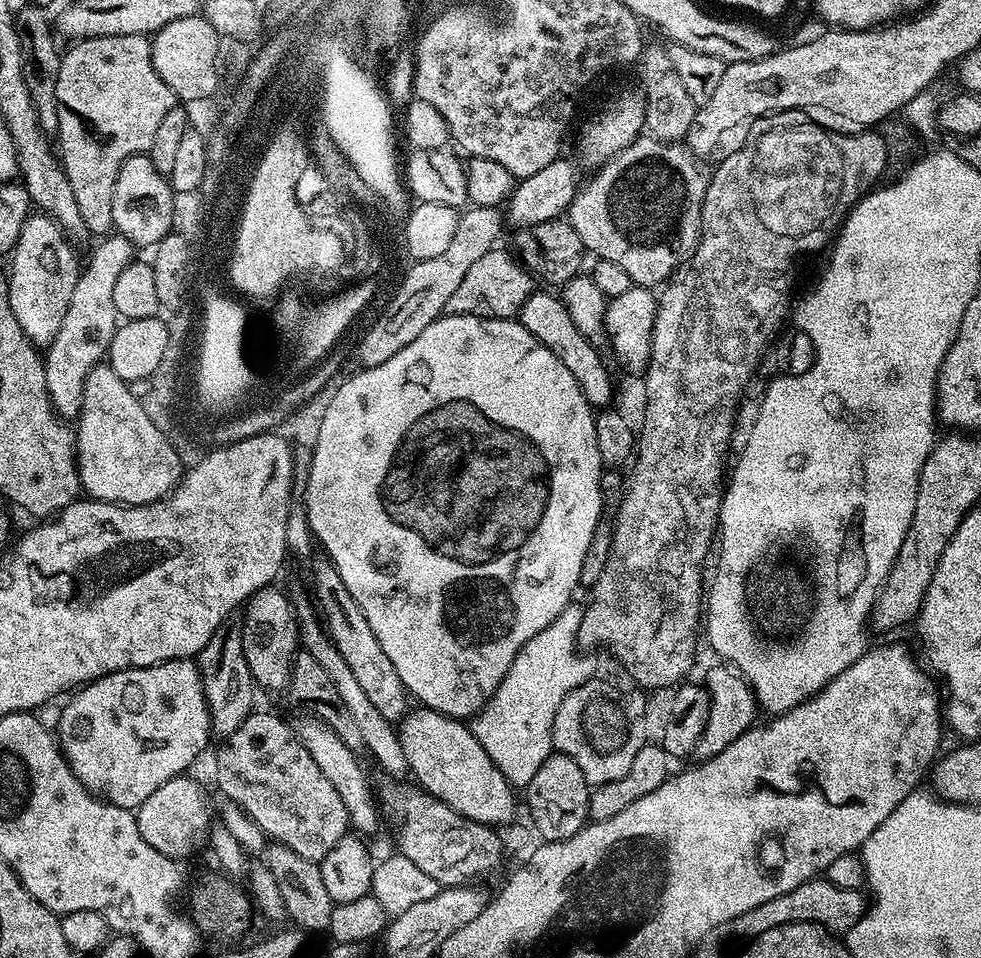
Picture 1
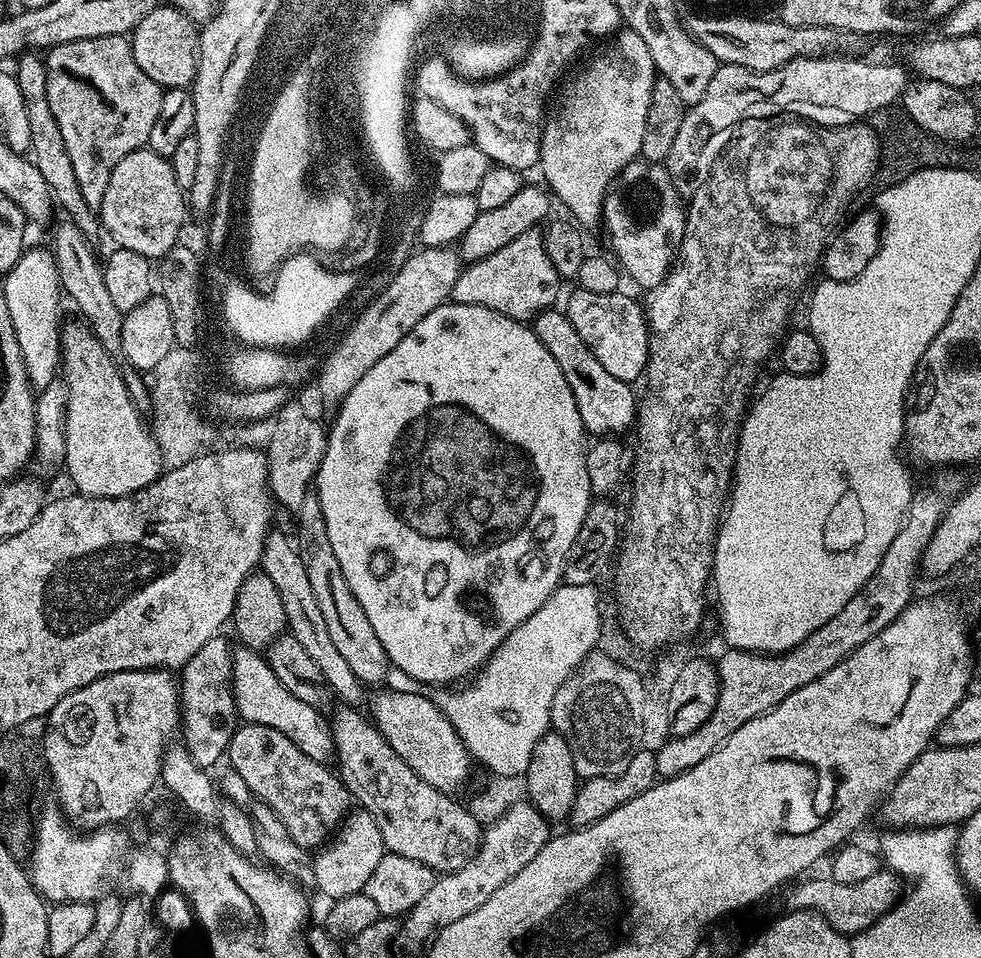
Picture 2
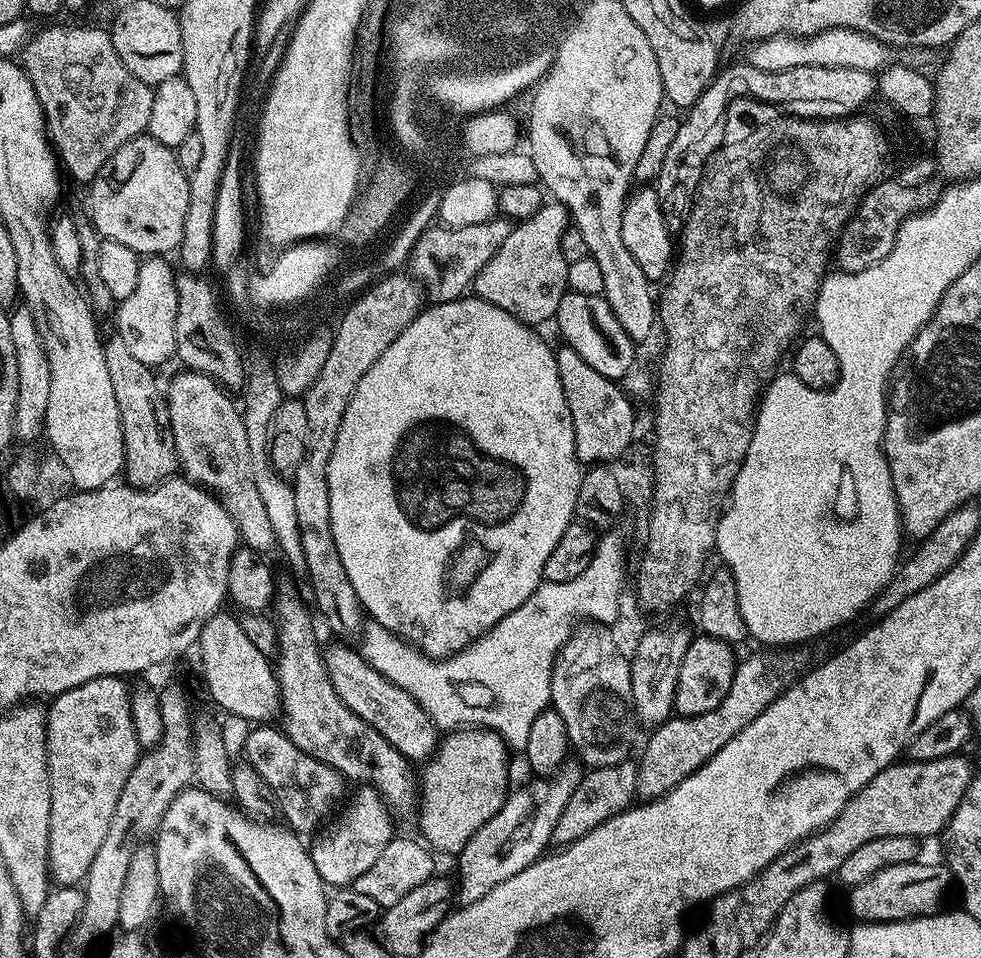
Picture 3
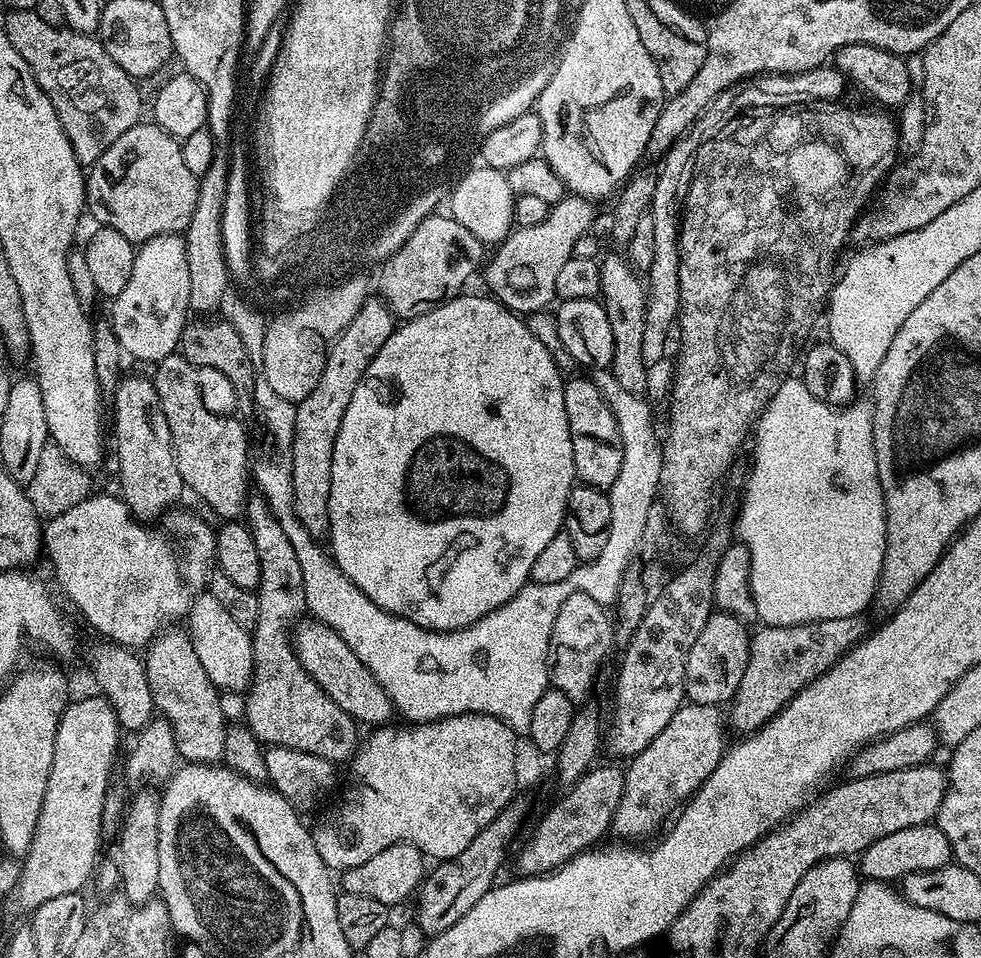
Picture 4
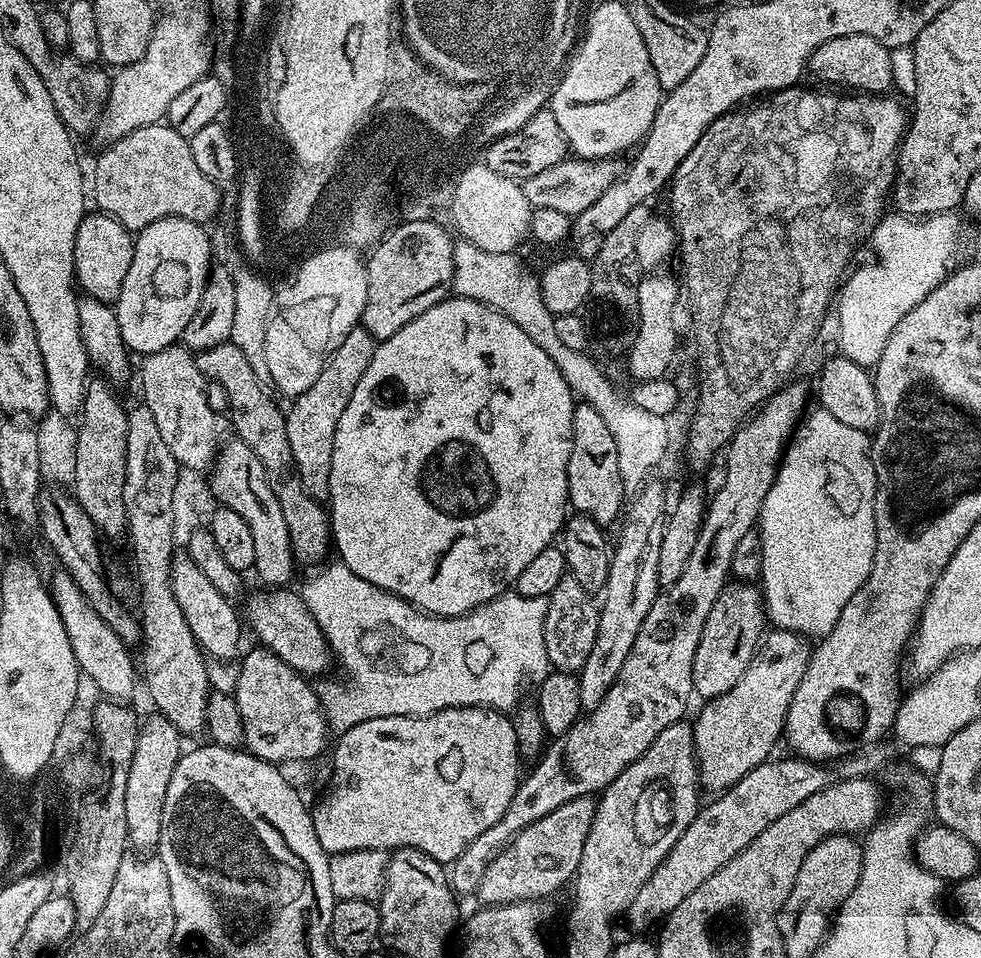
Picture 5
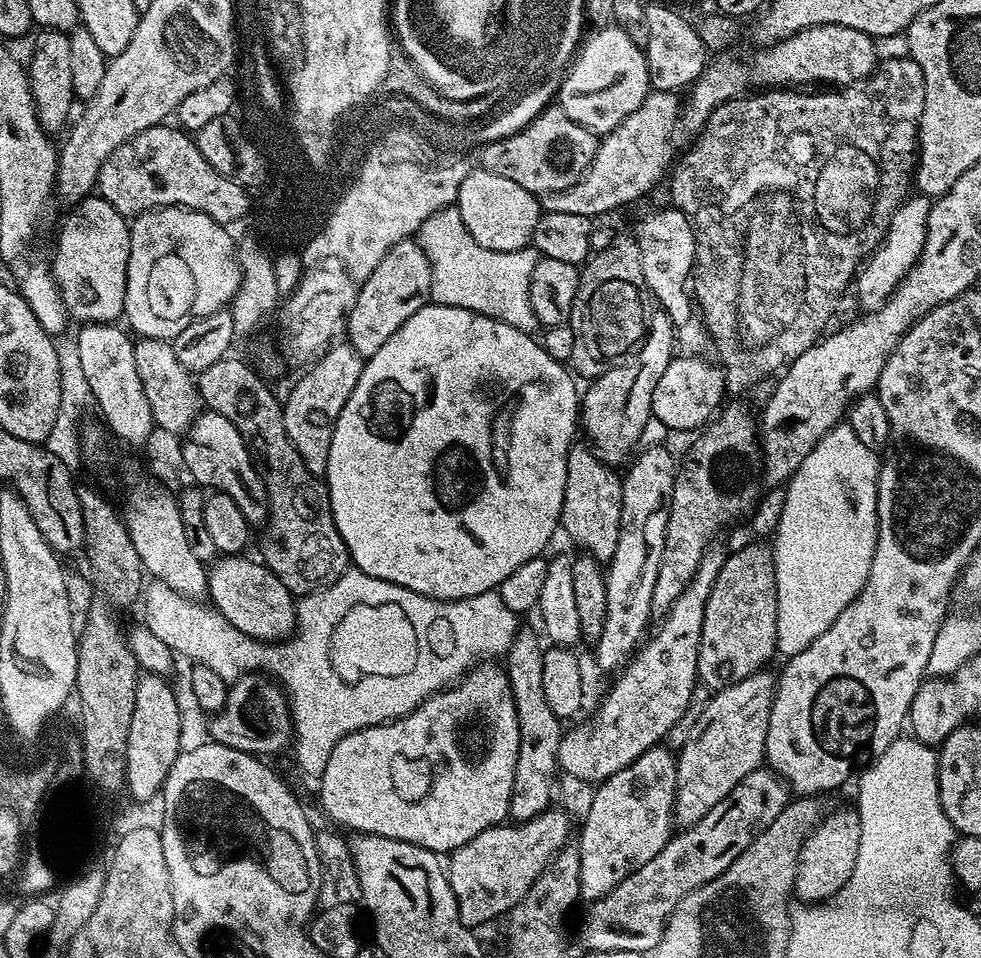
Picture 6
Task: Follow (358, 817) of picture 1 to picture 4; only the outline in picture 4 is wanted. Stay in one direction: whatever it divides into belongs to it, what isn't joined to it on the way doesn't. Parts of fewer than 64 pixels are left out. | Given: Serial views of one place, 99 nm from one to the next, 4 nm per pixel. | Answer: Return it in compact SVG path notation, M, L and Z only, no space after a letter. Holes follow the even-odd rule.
M205 590L188 611L186 631L194 642L194 651L198 653L198 662L202 662L202 670L206 670L206 678L210 678L216 689L224 694L243 693L252 683L252 638L249 629L238 626L234 617L218 603L218 598Z

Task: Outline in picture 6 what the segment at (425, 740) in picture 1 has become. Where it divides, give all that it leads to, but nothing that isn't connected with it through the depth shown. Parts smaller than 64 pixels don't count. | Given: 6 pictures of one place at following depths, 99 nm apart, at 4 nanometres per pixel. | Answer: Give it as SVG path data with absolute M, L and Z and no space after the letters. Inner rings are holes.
M237 554L235 556L221 555L208 568L208 595L211 607L226 618L226 622L230 622L230 626L234 626L238 630L242 630L242 634L253 636L256 640L267 640L269 642L280 642L290 636L296 628L296 600L290 590L286 590L286 586L282 586L282 582L278 582L278 578L265 566L259 559L247 560L247 555Z

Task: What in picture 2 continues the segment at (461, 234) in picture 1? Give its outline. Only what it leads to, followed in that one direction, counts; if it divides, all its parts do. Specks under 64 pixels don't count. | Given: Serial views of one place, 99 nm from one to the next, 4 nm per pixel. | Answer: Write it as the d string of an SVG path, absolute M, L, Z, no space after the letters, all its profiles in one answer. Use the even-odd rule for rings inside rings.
M445 246L442 248L425 248L413 251L408 260L391 277L392 280L364 309L360 312L360 317L349 326L344 332L344 337L325 355L323 364L318 371L318 389L325 405L338 406L358 386L358 378L374 366L430 310L434 310L439 304L445 303L452 295L452 287L458 278L462 267L462 257L455 247Z

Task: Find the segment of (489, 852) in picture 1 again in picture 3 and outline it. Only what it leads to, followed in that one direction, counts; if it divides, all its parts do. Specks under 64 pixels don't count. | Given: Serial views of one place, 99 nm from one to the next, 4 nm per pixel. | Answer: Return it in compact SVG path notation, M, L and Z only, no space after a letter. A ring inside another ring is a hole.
M284 590L277 591L274 600L274 671L280 687L283 733L299 750L339 772L345 781L357 780L357 785L370 786L389 813L399 817L406 815L411 808L413 811L418 804L418 780L414 772L412 776L413 765L397 748L390 746L374 726L362 722L362 718L358 718L358 714L338 698L303 602L294 593Z

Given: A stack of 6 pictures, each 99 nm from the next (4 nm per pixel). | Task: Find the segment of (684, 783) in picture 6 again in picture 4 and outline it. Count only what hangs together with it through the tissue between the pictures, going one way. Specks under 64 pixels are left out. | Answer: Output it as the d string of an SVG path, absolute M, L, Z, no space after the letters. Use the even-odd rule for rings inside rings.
M867 615L830 618L809 624L763 625L749 637L746 672L733 697L730 722L742 734L751 734L785 708L795 696L827 668L833 668L869 631Z

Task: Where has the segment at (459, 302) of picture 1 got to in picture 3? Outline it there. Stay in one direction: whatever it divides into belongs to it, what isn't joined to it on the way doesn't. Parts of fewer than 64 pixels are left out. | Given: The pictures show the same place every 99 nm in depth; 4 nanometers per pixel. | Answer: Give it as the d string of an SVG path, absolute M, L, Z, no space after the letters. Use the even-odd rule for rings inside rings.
M545 202L530 218L519 221L513 227L510 238L506 238L506 242L498 246L494 258L490 258L490 262L486 262L482 270L478 270L474 281L475 295L506 310L506 314L518 318L526 325L540 326L543 320L551 321L558 310L558 302L562 302L564 293L569 291L568 263L562 258L560 249L562 234L566 234L568 227L570 227L568 207L555 202Z

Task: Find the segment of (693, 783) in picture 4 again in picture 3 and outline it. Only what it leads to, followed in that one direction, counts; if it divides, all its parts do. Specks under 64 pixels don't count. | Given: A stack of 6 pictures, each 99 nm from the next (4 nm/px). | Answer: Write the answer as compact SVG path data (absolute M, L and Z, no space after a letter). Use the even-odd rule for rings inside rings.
M788 646L783 650L756 650L760 652L750 653L745 660L743 657L737 663L730 694L726 694L726 698L722 698L714 710L697 716L673 715L664 723L655 725L651 729L652 737L644 744L644 753L638 756L637 793L644 798L664 796L674 790L678 782L690 778L694 770L710 762L710 758L714 758L714 754L718 754L718 750L722 750L730 738L750 726L750 722L754 722L754 718L758 718L766 706L773 704L784 689L809 671L810 663L804 650L800 646Z

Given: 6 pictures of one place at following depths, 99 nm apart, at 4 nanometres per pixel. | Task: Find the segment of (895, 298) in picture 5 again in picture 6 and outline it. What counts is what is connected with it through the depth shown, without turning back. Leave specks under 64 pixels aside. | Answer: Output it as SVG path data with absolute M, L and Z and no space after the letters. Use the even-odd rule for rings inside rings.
M912 194L894 214L894 218L888 227L888 235L884 237L883 244L868 257L866 263L859 269L858 275L855 277L854 292L856 288L856 296L860 299L861 309L871 310L883 306L894 289L900 285L904 275L916 265L916 260L924 249L929 206L929 197Z

